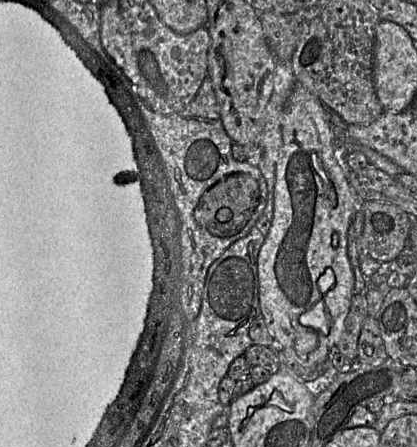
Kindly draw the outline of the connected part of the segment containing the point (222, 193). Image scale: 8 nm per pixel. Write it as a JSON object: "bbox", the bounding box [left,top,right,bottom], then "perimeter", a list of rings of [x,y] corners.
{"bbox":[195,173,260,237],"perimeter":[[[239,173],[228,176],[200,198],[195,210],[196,222],[217,237],[230,237],[240,232],[249,222],[260,199],[258,181],[248,174]]]}

